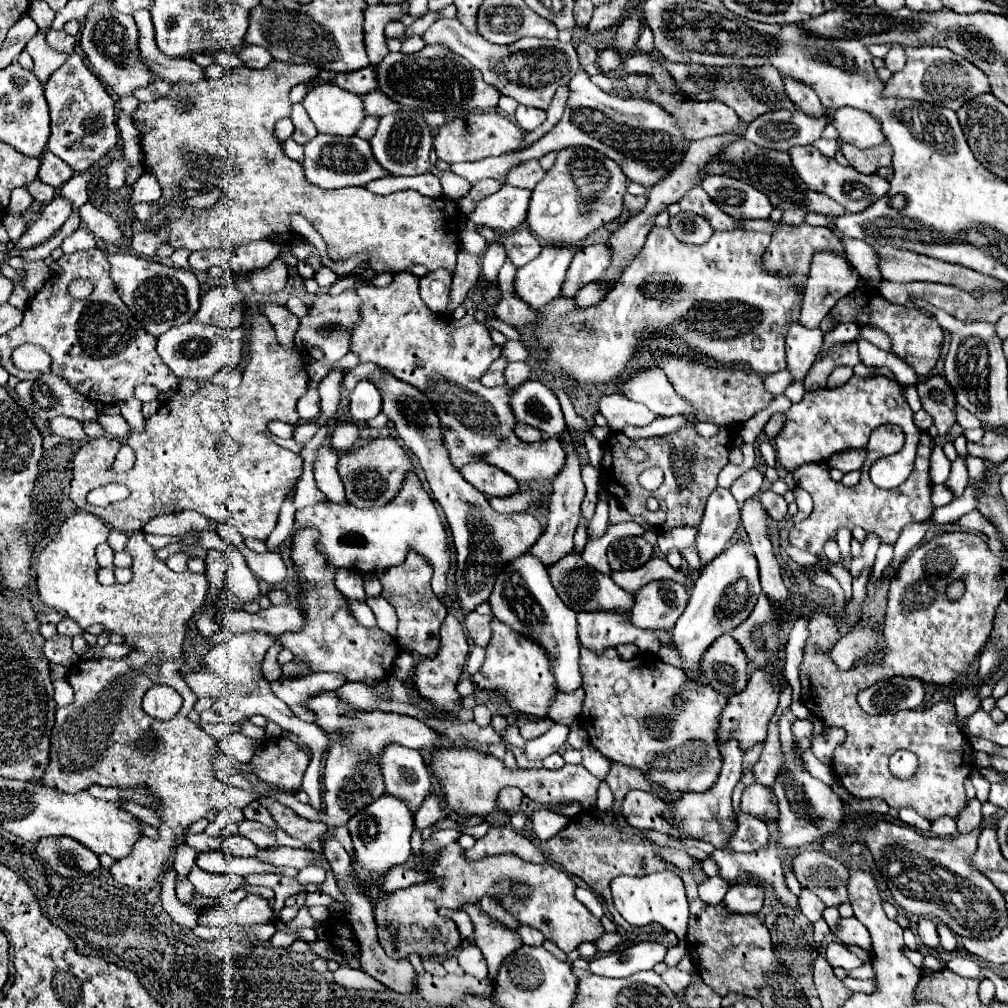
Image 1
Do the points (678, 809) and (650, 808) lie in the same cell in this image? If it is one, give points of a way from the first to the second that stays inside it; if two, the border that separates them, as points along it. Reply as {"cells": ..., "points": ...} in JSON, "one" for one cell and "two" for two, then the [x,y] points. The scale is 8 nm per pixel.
{"cells":"two","points":[[667,802],[667,808],[665,808],[664,812],[661,812],[661,818],[664,818],[665,822],[670,823],[670,825],[682,831],[688,837]]}

